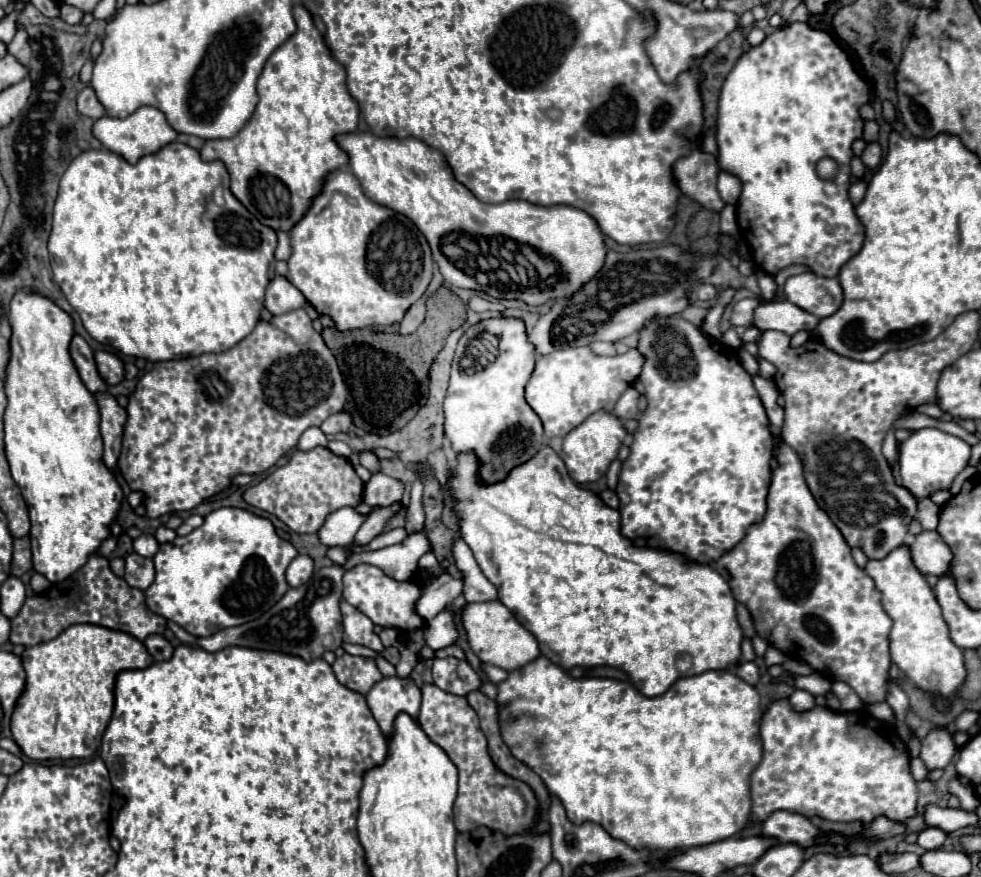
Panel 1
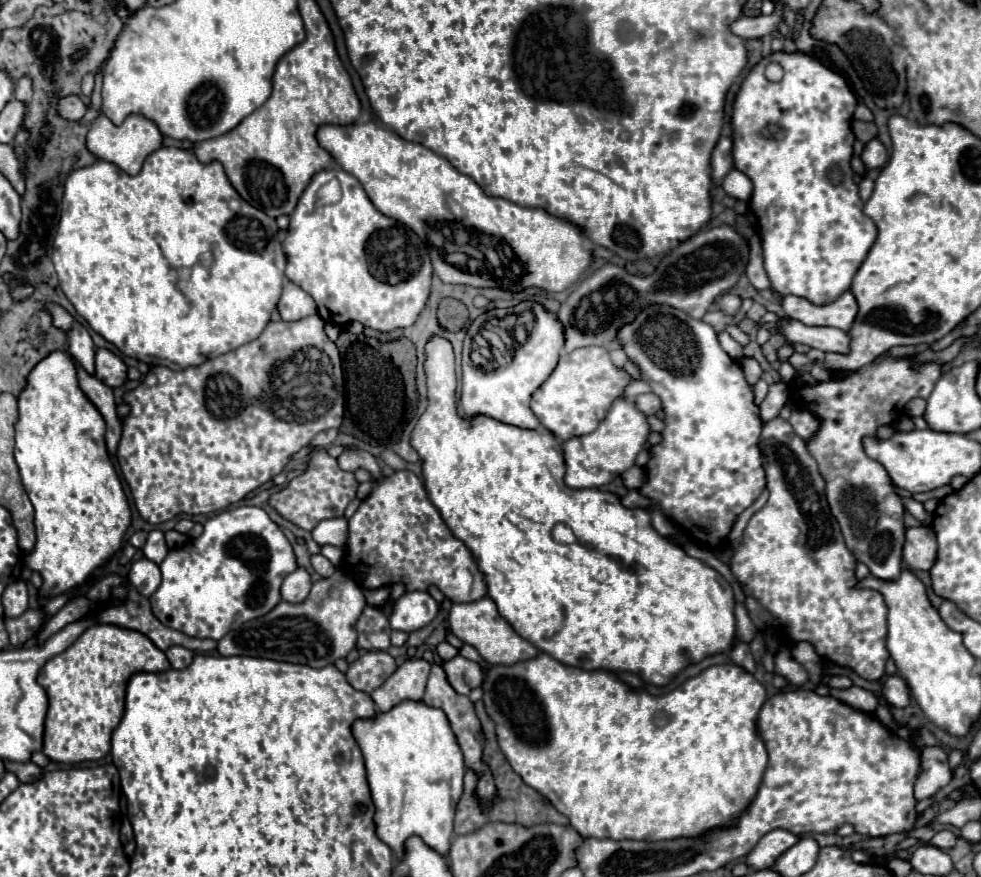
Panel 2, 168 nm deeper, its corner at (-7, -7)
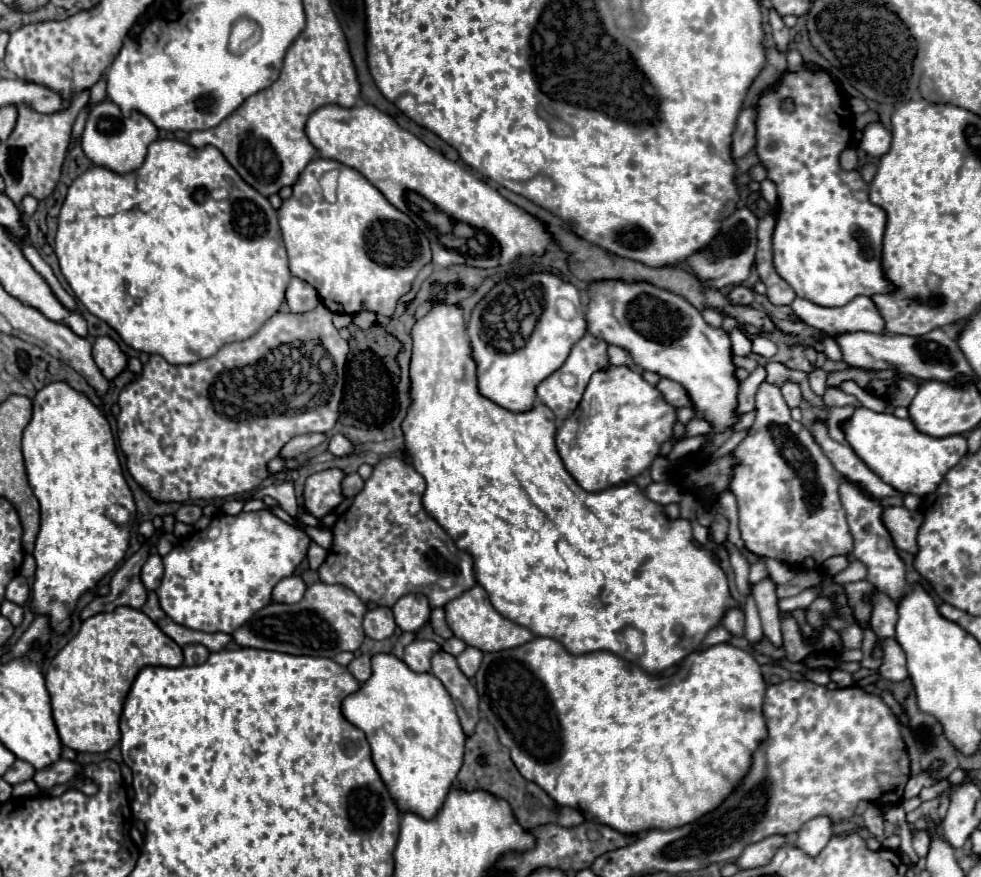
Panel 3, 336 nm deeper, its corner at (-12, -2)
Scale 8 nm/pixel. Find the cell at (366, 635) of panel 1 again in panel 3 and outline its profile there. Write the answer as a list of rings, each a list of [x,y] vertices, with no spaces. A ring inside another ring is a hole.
[[[376,607],[364,615],[364,631],[372,639],[386,639],[394,633],[396,623],[388,607]]]

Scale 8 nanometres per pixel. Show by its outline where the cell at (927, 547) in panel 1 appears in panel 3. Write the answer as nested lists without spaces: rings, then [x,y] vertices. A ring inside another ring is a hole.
[[[884,507],[882,523],[896,541],[896,547],[908,553],[916,553],[916,533],[920,529],[920,511],[908,511],[906,507]]]

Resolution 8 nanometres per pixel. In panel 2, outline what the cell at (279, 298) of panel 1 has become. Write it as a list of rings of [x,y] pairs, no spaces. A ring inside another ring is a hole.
[[[289,280],[283,286],[283,294],[279,298],[277,310],[279,310],[279,314],[281,314],[281,318],[285,322],[289,322],[289,320],[301,320],[301,318],[317,314],[315,300],[307,292],[303,292],[299,286],[295,286],[293,282],[289,282]]]

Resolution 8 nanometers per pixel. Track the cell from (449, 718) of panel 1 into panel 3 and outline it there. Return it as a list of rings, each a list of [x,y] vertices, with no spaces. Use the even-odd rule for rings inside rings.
[[[442,649],[438,653],[434,653],[434,657],[432,657],[432,673],[448,689],[448,693],[456,705],[462,729],[466,735],[470,735],[472,729],[476,727],[478,719],[480,719],[480,715],[478,715],[478,693],[476,693],[474,685],[460,671],[456,657],[442,651]]]

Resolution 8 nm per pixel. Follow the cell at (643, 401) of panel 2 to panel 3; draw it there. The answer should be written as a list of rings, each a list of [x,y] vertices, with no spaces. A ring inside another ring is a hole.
[[[660,379],[660,383],[656,385],[660,389],[660,393],[664,395],[664,399],[670,403],[670,405],[676,405],[676,407],[692,407],[692,401],[688,397],[688,393],[684,391],[684,387],[672,379]]]

